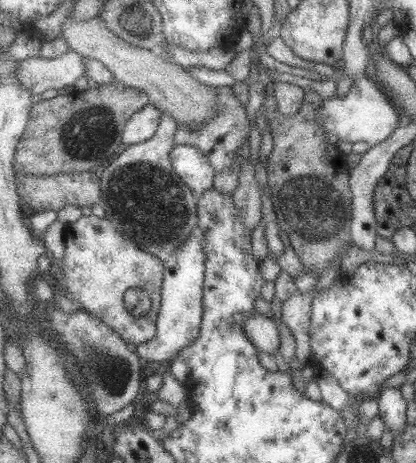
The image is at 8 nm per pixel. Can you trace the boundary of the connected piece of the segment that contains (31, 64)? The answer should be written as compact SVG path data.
M73 49L58 58L33 57L22 60L17 71L21 84L34 94L42 94L49 89L67 88L83 77L88 78L85 58Z

